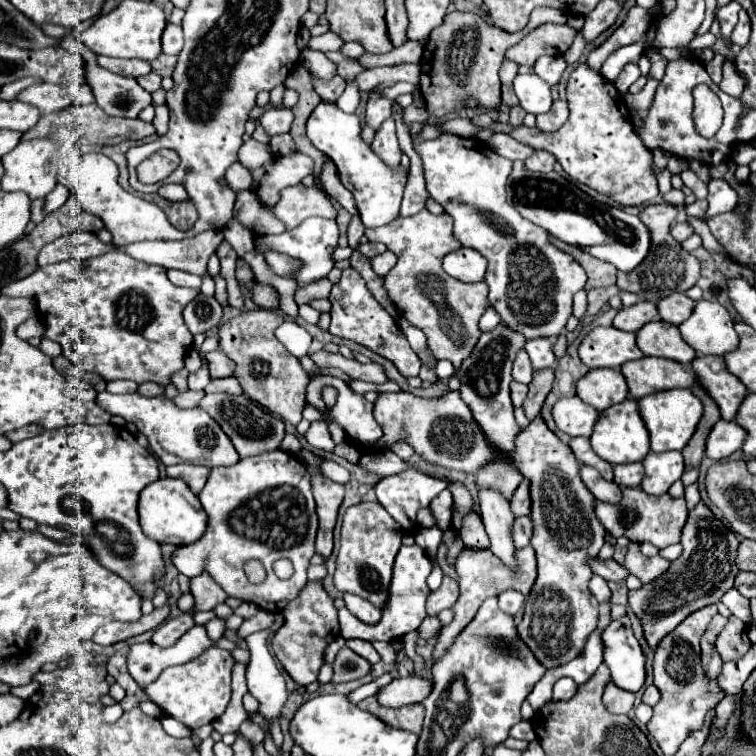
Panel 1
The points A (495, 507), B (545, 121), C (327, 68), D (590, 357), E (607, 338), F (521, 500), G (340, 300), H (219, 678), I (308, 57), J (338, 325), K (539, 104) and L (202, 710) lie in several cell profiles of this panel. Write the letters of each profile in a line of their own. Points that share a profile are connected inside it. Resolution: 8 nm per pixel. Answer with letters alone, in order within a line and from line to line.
A
B
C I
D E
F
G J
H L
K

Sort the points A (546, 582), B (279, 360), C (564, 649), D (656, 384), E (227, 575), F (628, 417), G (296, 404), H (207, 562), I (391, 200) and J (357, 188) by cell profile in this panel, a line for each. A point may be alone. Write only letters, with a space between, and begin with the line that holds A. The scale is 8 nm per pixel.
A C
B G
D
E H
F
I J

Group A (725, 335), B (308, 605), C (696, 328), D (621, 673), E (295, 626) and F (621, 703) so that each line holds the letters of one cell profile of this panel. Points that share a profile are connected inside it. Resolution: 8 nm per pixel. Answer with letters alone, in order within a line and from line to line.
A C
B E
D
F

